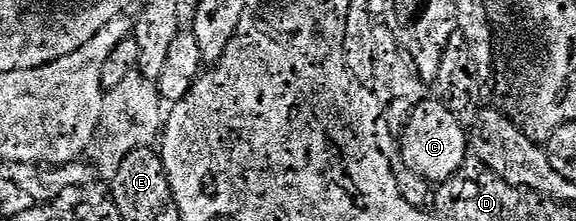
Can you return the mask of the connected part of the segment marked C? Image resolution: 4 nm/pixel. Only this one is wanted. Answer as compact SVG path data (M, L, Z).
M423 101L413 108L410 120L406 123L406 132L400 135L401 166L412 169L412 173L420 173L431 183L437 185L448 181L468 158L468 131L461 123L459 116L448 110L441 101Z

